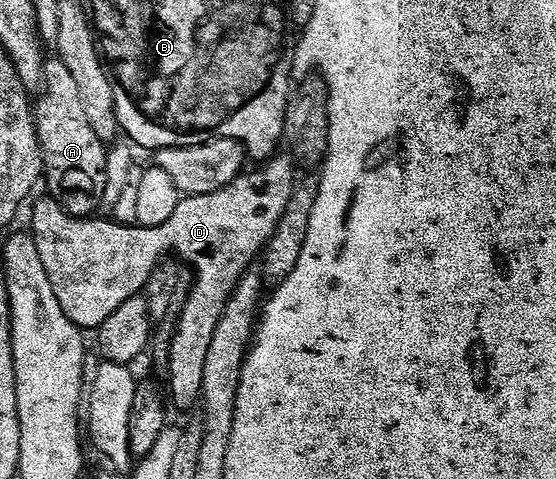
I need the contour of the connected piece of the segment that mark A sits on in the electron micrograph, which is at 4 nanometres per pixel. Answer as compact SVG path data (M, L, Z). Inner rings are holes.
M61 58L47 59L40 73L46 79L46 89L36 100L36 127L38 143L42 145L44 184L68 214L93 217L102 208L107 184L107 145L96 138L96 130L84 114L84 102L80 102L80 90L72 78L72 70L64 66Z

